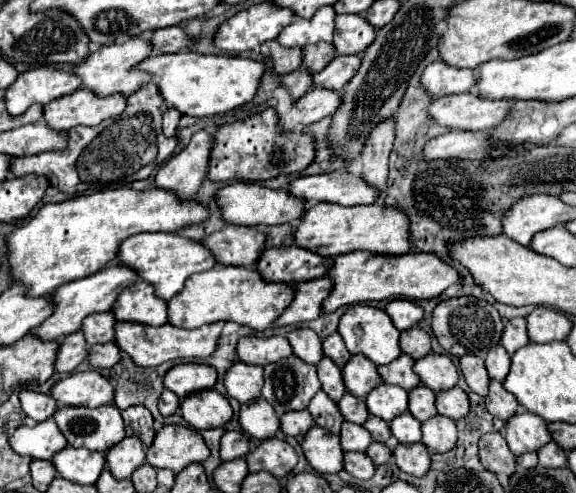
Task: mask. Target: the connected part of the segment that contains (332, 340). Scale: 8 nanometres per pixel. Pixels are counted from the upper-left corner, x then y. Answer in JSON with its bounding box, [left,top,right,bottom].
[322,332,350,368]

